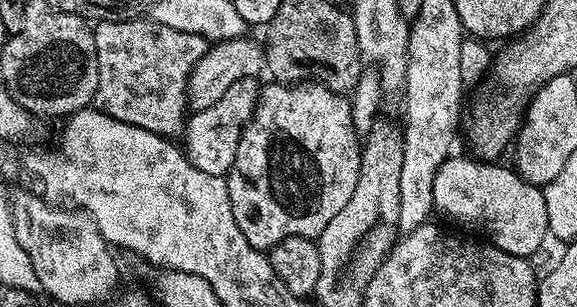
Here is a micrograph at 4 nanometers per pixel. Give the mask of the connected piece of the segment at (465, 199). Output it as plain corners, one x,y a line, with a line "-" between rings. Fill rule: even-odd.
456,155
448,156
443,161
441,167
438,169
437,175
434,177
434,203
438,212
443,211
445,214
453,217
457,221
461,221
465,225
481,229
483,231
482,236
499,250
505,251
507,254
517,255
518,257
530,258
532,254
542,245
544,239
548,238
550,229
548,227
548,208
545,206
545,199
543,195
543,189
538,185
529,184
525,182
516,170
512,168
507,169
499,166
499,163
493,161
486,161
483,159
476,159
473,157
455,157

